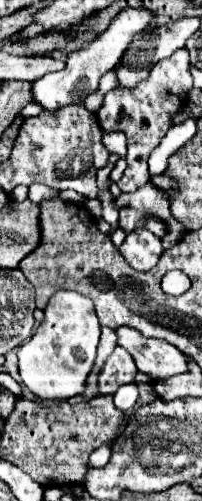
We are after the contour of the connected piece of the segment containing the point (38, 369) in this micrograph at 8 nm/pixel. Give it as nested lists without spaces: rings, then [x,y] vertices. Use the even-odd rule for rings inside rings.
[[[60,290],[44,308],[44,320],[34,336],[20,346],[20,378],[22,384],[40,400],[68,400],[82,394],[86,378],[92,370],[100,340],[100,324],[94,302],[78,292]]]

